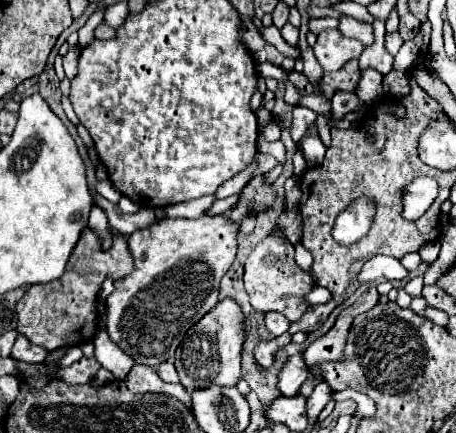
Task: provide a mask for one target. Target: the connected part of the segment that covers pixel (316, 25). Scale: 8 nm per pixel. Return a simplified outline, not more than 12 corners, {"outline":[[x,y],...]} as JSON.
{"outline":[[311,17],[309,29],[319,33],[323,29],[337,29],[337,19]]}

